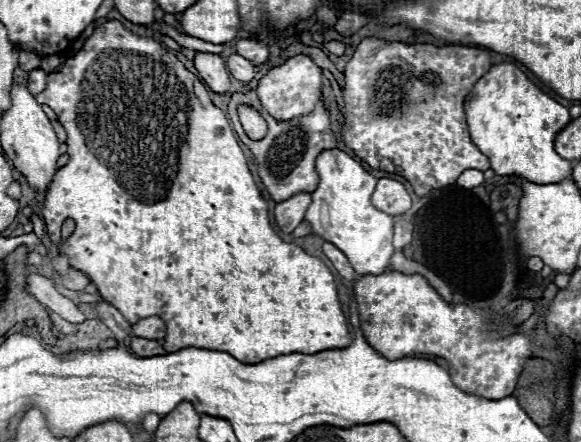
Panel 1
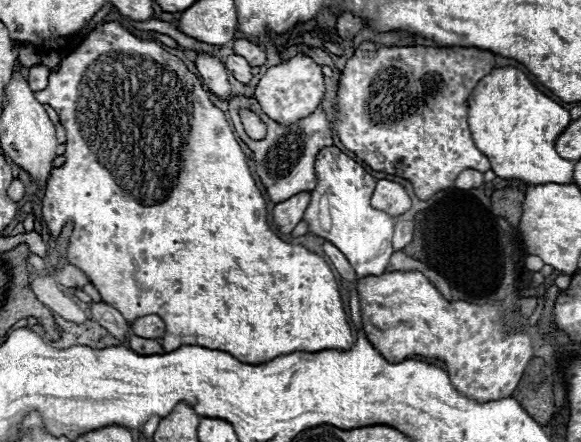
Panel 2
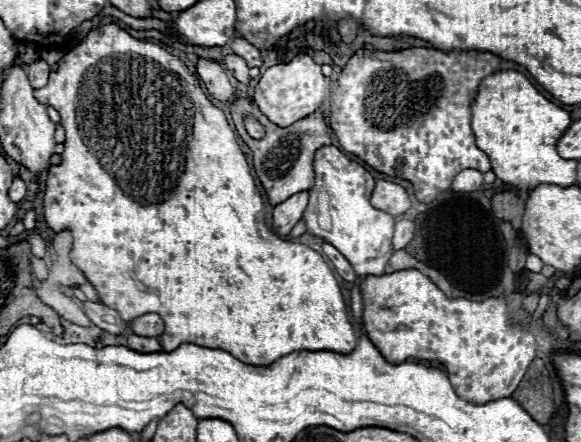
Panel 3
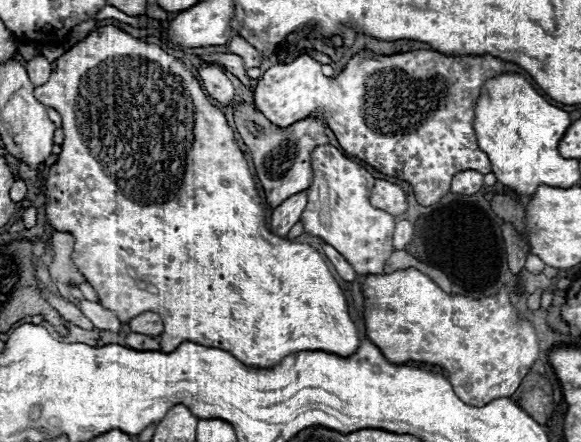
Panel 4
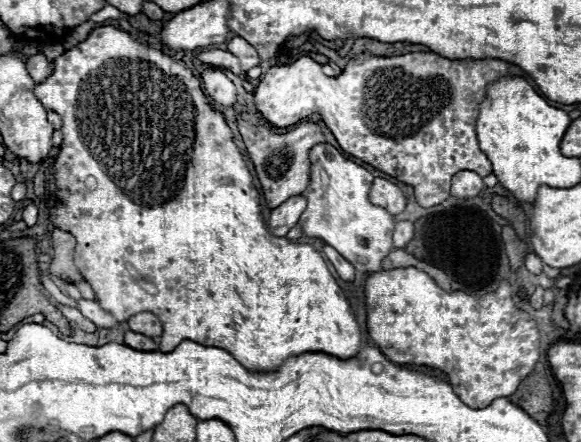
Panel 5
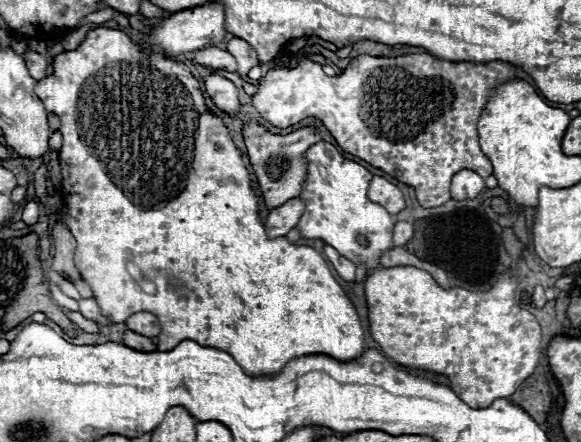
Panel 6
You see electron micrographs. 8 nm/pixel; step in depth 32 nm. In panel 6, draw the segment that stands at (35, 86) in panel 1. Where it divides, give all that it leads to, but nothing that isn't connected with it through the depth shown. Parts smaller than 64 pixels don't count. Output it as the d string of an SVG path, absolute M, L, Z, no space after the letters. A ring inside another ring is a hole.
M26 52L24 54L24 60L26 60L26 66L28 66L30 76L34 80L42 80L42 78L48 76L48 72L46 72L48 64L46 64L46 58L44 56L40 56L38 52Z

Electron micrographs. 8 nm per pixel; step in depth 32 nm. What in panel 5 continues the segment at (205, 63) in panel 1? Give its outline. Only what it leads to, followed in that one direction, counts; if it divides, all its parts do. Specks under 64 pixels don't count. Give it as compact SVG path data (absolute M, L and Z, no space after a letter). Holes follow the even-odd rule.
M206 66L204 72L202 72L202 82L204 82L204 88L212 96L214 102L222 104L224 108L234 106L236 88L234 88L234 84L226 78L226 74L220 68Z

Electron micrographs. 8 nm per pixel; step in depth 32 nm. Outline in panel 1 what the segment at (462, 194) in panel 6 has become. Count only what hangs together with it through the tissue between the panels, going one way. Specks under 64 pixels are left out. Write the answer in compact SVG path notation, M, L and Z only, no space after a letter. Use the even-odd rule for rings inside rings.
M474 168L464 170L464 172L458 176L458 180L456 180L456 184L458 184L460 188L474 188L474 186L480 186L482 182L484 182L484 172L474 170Z

